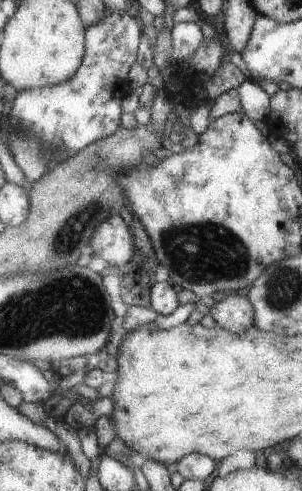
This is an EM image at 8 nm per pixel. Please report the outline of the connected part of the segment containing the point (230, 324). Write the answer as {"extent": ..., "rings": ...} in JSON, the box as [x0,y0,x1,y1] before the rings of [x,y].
{"extent":[211,293,256,334],"rings":[[[231,293],[215,304],[211,312],[220,327],[238,334],[248,332],[256,325],[256,309],[247,293]]]}

